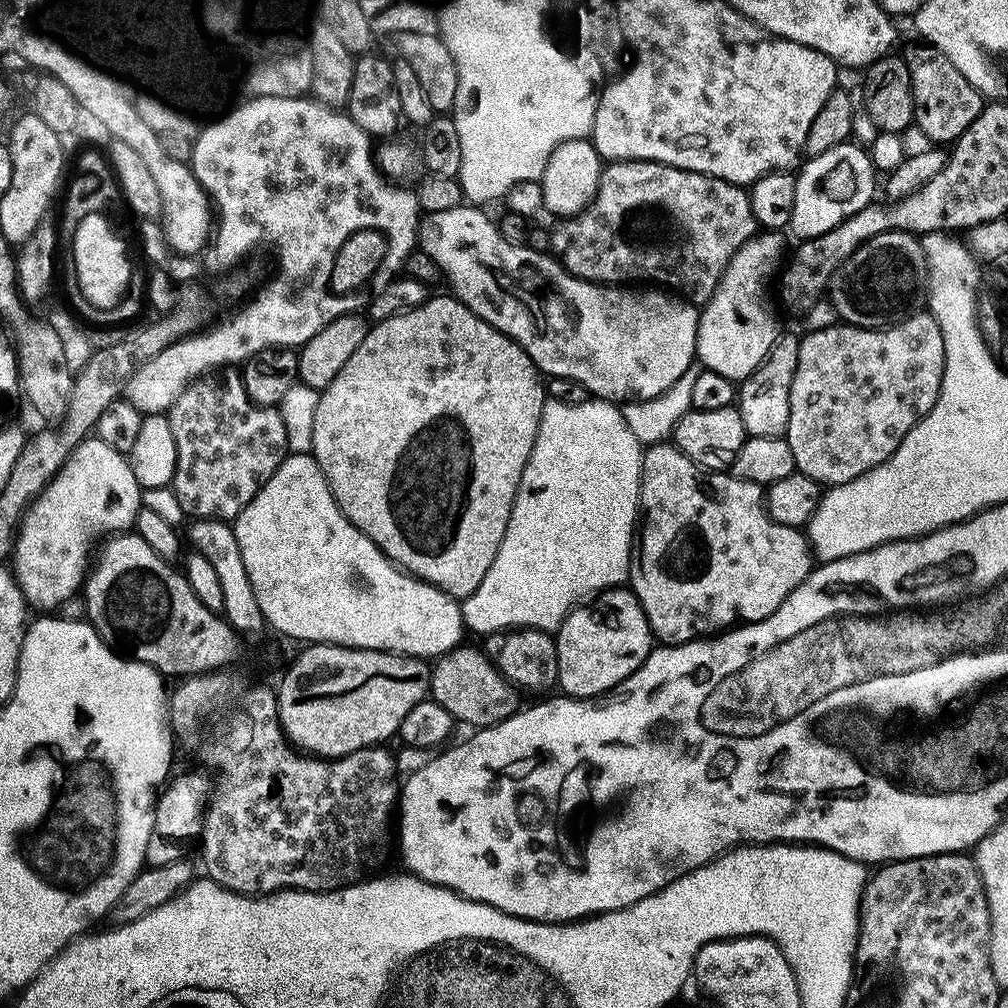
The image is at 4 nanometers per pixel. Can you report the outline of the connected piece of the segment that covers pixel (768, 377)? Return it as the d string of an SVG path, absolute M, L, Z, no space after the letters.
M781 334L768 357L751 377L739 385L738 407L742 426L751 438L784 438L790 426L790 390L794 390L794 374L798 374L801 337Z

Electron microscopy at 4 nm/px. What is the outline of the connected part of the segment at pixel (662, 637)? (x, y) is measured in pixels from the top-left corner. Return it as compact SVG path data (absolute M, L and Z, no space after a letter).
M675 443L654 444L645 451L644 476L640 479L640 506L642 523L638 528L638 551L635 553L632 565L630 588L640 600L642 610L652 627L653 637L661 645L691 644L693 640L712 638L737 627L741 622L761 624L766 618L770 618L770 614L774 614L780 609L788 601L794 589L804 585L814 571L814 563L812 564L814 554L805 533L790 526L782 526L777 520L772 519L768 512L766 492L761 485L739 480L738 477L731 474L702 471L693 460L686 458L680 452Z

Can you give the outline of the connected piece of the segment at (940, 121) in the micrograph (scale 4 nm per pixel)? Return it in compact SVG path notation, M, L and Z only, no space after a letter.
M927 44L927 46L918 47L911 55L909 54L908 61L911 66L911 77L914 78L915 125L917 129L920 128L923 134L932 141L929 143L938 146L954 144L964 136L966 130L984 113L986 107L985 98L964 78L963 74L954 66L954 63L933 45Z

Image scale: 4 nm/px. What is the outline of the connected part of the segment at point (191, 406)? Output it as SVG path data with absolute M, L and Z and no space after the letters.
M243 375L224 376L221 380L212 380L213 378L203 378L189 385L185 393L174 403L171 411L167 413L170 424L170 430L173 431L174 442L177 443L177 466L176 476L170 485L171 491L176 491L176 500L180 503L180 508L188 516L201 516L204 522L210 520L222 520L225 522L235 522L242 514L242 510L250 504L250 502L261 492L266 486L266 482L270 482L270 478L274 478L274 474L284 465L290 453L288 451L288 443L286 442L286 424L282 422L282 414L279 407L257 407L253 404L250 394L247 393L244 385Z

